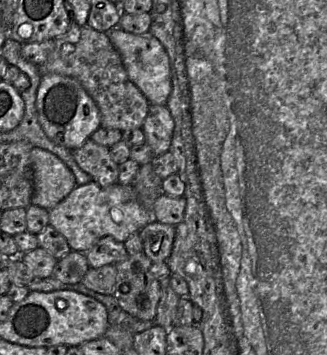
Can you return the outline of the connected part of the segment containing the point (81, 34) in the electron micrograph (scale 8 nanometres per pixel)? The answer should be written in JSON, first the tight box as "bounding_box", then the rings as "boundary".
{"bounding_box":[38,26,150,131],"boundary":[[[83,26],[53,40],[52,52],[46,61],[38,66],[41,75],[52,73],[76,79],[97,105],[100,112],[100,127],[120,131],[142,129],[150,103],[130,80],[121,55],[107,33]]]}

